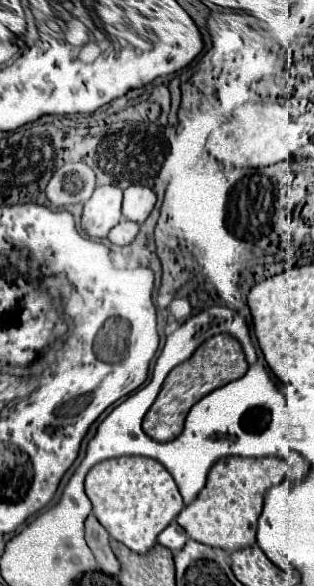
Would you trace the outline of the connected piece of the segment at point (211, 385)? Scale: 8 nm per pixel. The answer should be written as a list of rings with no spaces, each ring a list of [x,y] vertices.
[[[216,334],[212,338],[208,338],[186,362],[178,364],[164,380],[162,390],[156,398],[156,402],[150,406],[150,410],[144,416],[142,422],[142,430],[154,438],[156,442],[170,442],[176,436],[180,436],[184,420],[188,410],[202,400],[206,394],[210,394],[212,390],[244,376],[248,370],[248,362],[244,358],[242,346],[236,338],[232,338],[230,334]]]

